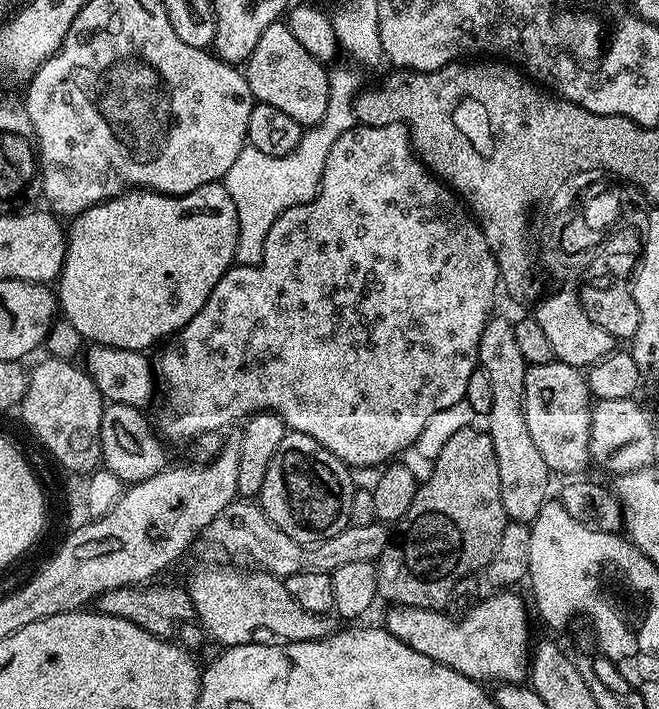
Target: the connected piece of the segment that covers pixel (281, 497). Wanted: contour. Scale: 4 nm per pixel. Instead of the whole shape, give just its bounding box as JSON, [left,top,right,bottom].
[258,431,354,544]

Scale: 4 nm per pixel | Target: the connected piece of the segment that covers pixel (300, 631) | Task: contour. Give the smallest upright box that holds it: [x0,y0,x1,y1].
[186,568,337,648]

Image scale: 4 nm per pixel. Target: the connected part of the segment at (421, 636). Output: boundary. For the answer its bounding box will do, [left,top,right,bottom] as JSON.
[384,590,532,683]

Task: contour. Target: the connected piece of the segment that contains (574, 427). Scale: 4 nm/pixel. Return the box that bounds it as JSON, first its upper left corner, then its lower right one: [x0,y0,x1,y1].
[524,359,590,478]

